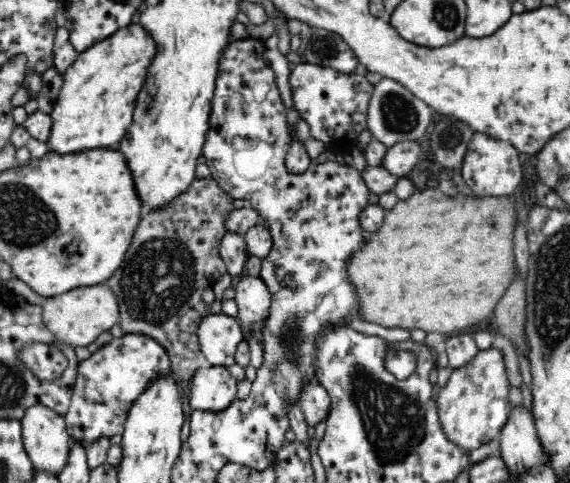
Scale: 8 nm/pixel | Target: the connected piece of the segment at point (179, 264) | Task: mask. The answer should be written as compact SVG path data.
M212 176L194 177L187 190L175 196L169 204L161 208L145 211L135 231L133 242L127 250L125 264L113 273L106 284L113 289L118 298L120 316L118 324L128 333L142 334L159 343L165 350L170 362L170 372L179 380L185 396L191 394L191 380L198 368L209 367L203 355L197 334L201 318L208 314L207 304L201 302L201 293L213 285L226 273L225 261L220 255L220 242L227 234L227 218L235 213L233 199Z

